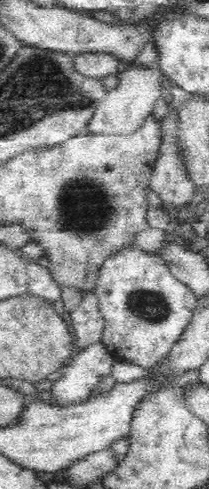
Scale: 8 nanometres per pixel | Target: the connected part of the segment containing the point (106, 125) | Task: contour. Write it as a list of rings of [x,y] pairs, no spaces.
[[[128,65],[128,68],[120,73],[119,85],[111,91],[107,91],[103,100],[89,124],[85,134],[103,134],[103,135],[126,135],[134,133],[145,120],[153,115],[156,101],[162,94],[163,72],[155,66],[147,68],[144,66]]]

